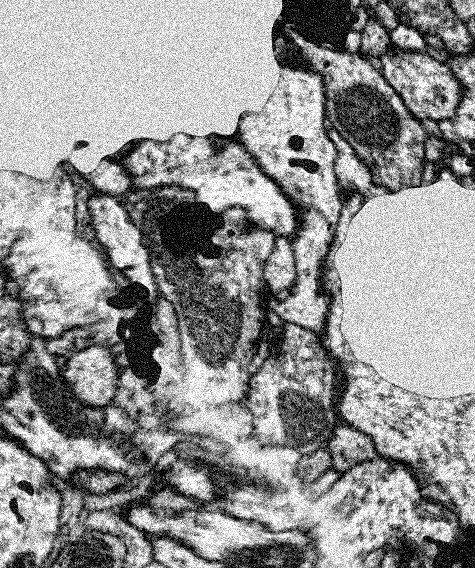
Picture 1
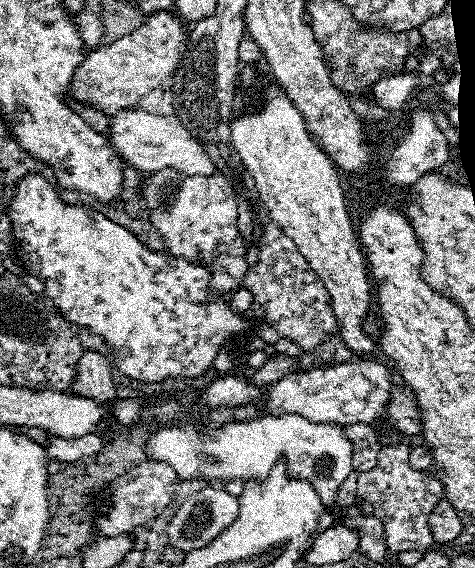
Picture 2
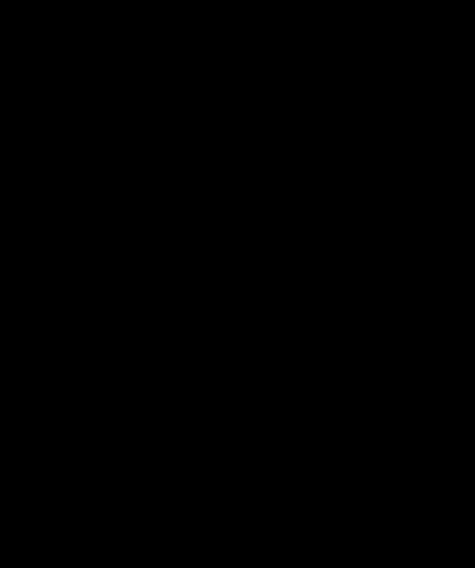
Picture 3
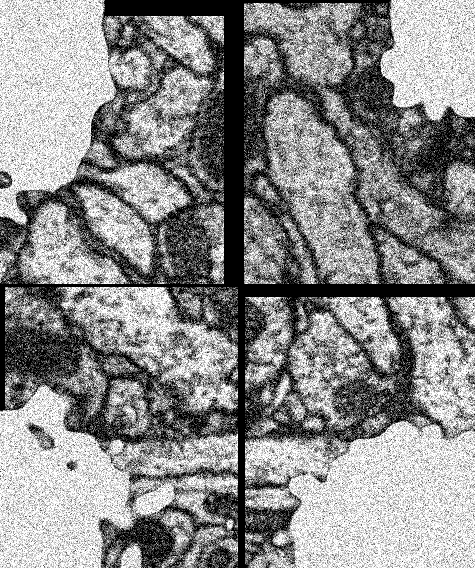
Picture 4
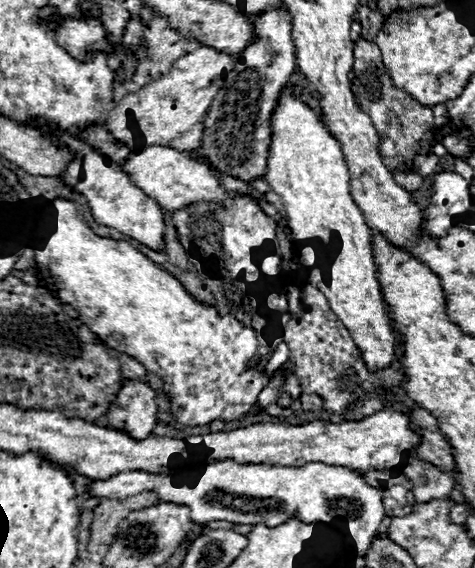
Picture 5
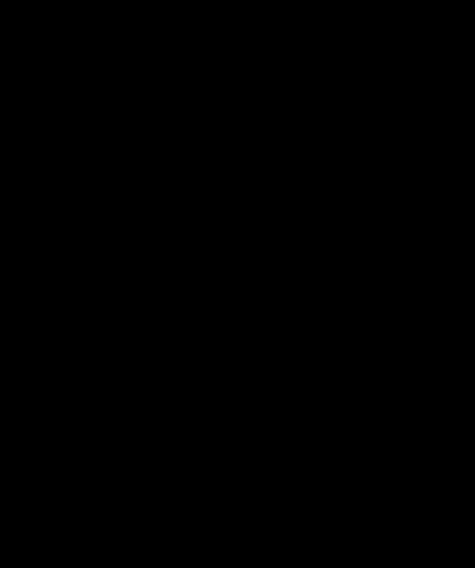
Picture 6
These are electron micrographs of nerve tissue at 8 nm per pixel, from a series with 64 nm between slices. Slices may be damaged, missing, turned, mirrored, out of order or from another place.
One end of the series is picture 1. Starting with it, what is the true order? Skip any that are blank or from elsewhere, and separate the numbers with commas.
1, 4, 5, 2

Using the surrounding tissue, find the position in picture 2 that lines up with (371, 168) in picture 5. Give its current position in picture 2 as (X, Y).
(331, 104)

